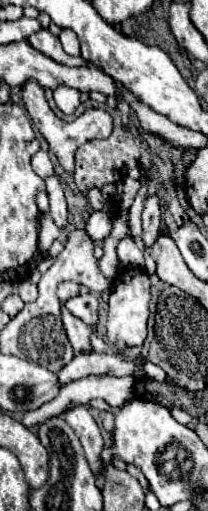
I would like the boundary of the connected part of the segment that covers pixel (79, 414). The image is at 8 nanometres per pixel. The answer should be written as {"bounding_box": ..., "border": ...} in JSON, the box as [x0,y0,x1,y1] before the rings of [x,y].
{"bounding_box":[65,407,105,475],"border":[[[71,407],[65,415],[65,421],[75,431],[75,435],[81,441],[83,455],[95,475],[101,475],[105,469],[105,463],[101,461],[101,449],[103,449],[103,435],[99,431],[99,425],[91,417],[87,407]]]}

